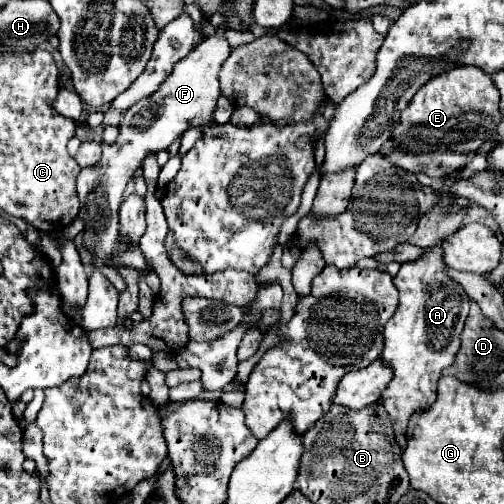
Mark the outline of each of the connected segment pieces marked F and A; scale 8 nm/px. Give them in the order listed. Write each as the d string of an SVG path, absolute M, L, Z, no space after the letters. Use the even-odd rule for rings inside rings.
M217 29L211 37L201 39L191 53L181 59L169 79L161 85L157 93L153 93L147 99L141 99L137 105L133 105L123 121L119 123L119 137L113 145L101 143L103 155L97 163L97 167L85 167L81 169L77 177L77 195L81 199L81 209L79 209L79 219L85 221L83 239L89 249L89 253L107 265L111 263L109 257L117 257L121 263L133 265L141 271L141 281L139 281L139 311L147 317L151 313L153 305L153 291L145 283L147 275L147 263L143 259L143 253L139 247L127 249L123 257L119 257L119 205L121 205L121 195L129 179L135 175L135 171L143 165L143 159L147 155L157 155L159 151L167 149L177 137L181 137L189 127L199 127L199 125L211 125L211 117L215 111L215 103L221 95L219 91L219 69L229 57L231 47L227 39L223 37L223 29ZM103 225L103 227L95 227Z
M441 245L425 249L425 257L413 263L403 263L393 279L399 291L399 307L385 325L385 349L381 359L393 369L393 379L381 395L381 405L393 421L396 443L403 450L407 445L409 417L425 411L437 397L439 373L449 367L459 351L459 335L469 313L469 297L445 275Z

